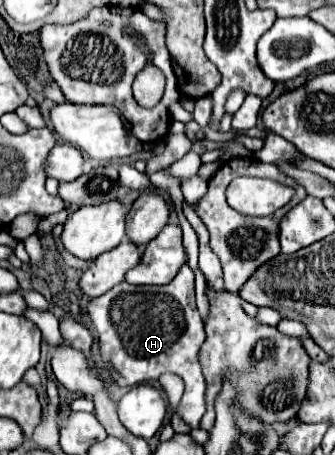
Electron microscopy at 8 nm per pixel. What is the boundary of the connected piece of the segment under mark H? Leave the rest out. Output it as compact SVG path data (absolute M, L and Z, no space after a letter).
M184 263L184 267L180 267L178 275L168 283L168 285L130 285L130 283L120 283L116 287L112 287L108 293L92 299L88 303L88 315L90 321L98 333L98 345L100 345L100 355L102 361L108 363L112 369L118 371L118 375L122 379L116 379L118 385L140 385L140 383L152 383L158 381L158 377L162 373L176 373L178 377L182 377L186 389L178 407L178 413L182 415L182 419L192 427L200 427L200 419L202 413L206 411L204 407L204 391L206 391L206 381L202 377L202 369L198 365L198 349L202 347L204 341L204 323L202 317L196 309L196 297L194 297L194 273L188 267L188 263Z

